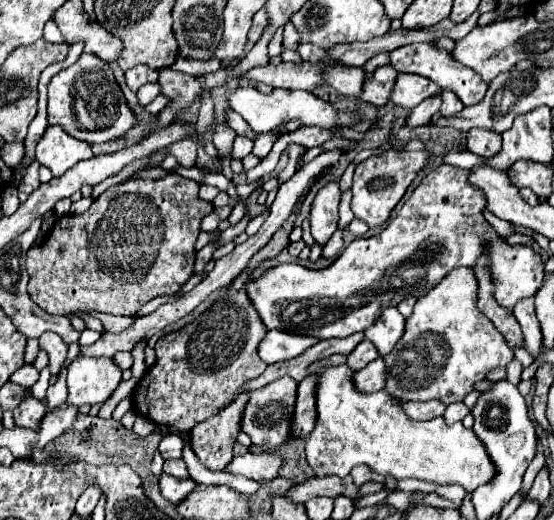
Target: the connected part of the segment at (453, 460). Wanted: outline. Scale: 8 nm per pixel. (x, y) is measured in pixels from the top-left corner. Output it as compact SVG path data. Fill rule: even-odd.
M346 365L328 367L326 371L318 373L316 407L318 407L318 421L306 441L306 457L316 477L328 477L328 475L346 477L354 465L366 463L372 471L380 475L392 475L396 479L412 477L438 485L454 483L464 487L468 493L472 493L478 485L488 483L496 475L496 467L484 443L478 439L478 435L474 435L474 429L466 429L462 423L446 425L442 417L432 421L412 421L396 403L392 403L392 395L386 393L384 389L372 395L358 393L352 385L352 369L348 369Z

